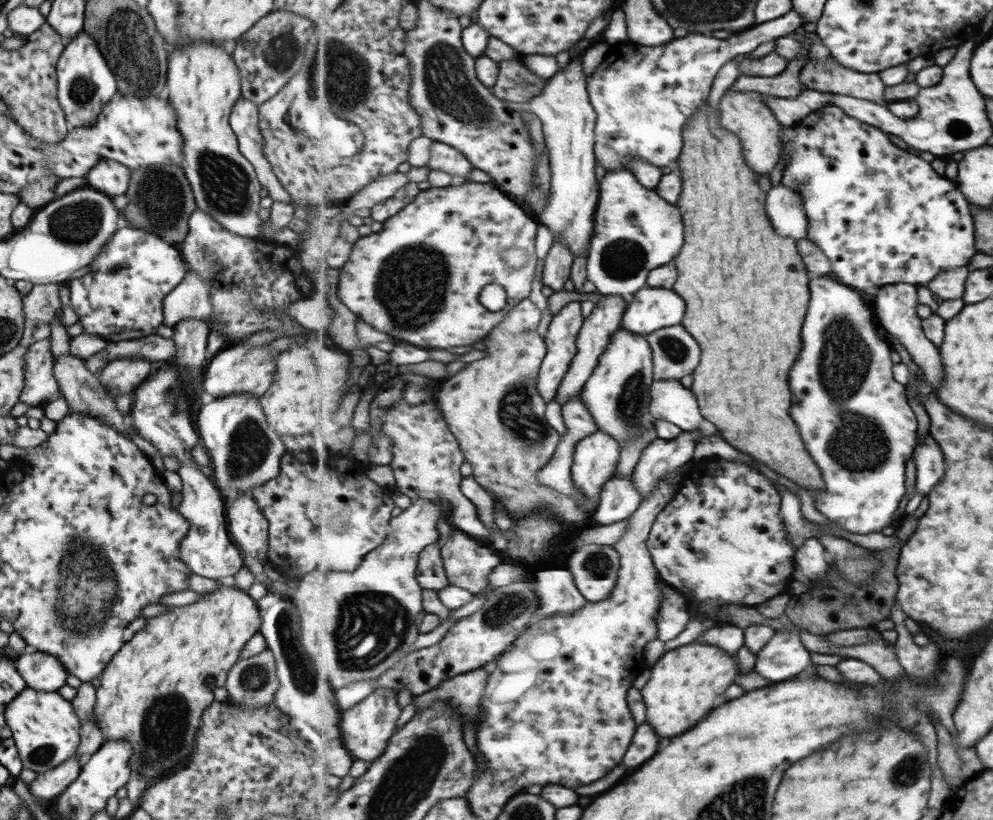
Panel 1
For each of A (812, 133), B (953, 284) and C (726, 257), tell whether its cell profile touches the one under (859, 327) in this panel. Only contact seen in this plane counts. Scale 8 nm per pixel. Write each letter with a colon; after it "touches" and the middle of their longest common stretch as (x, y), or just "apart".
A: touches (841, 281)
B: apart
C: touches (792, 400)

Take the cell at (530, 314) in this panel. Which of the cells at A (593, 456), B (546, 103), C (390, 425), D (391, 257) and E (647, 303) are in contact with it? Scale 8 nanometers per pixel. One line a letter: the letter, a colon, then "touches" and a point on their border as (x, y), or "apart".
A: touches (583, 510)
B: apart
C: touches (451, 429)
D: touches (505, 316)
E: apart

